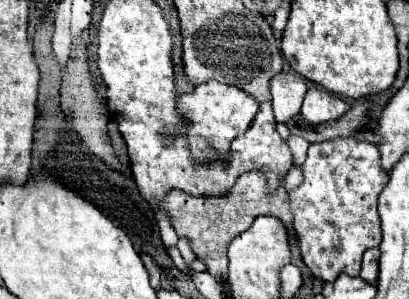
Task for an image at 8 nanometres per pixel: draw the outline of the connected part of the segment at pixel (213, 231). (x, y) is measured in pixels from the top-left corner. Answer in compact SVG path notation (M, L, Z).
M248 172L242 174L234 188L232 194L228 196L220 196L220 198L188 198L188 194L182 194L180 190L172 190L172 194L164 196L164 200L160 202L152 202L150 206L154 210L158 208L166 208L170 212L172 218L172 226L176 230L178 236L184 236L190 240L192 250L196 252L198 260L202 260L208 266L208 272L218 280L224 278L228 274L228 258L226 258L226 248L230 244L230 240L248 230L252 226L252 222L256 220L256 216L260 214L272 214L282 218L282 222L292 228L292 212L290 212L290 204L288 204L288 196L284 192L284 180L280 182L278 190L274 194L264 194L266 192L266 178L260 172Z

